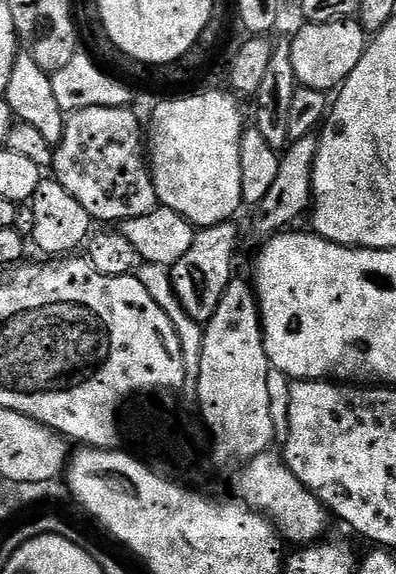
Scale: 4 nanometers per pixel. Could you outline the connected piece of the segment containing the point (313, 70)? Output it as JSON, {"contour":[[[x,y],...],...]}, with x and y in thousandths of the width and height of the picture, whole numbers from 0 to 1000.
{"contour":[[[896,30],[856,31],[841,38],[778,38],[732,68],[732,101],[742,105],[742,132],[750,145],[788,157],[846,159],[904,118],[932,61]]]}

